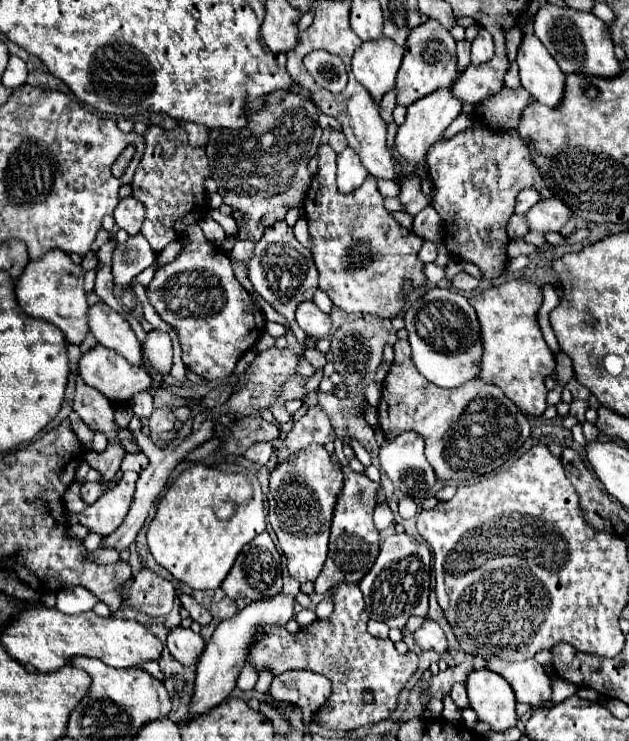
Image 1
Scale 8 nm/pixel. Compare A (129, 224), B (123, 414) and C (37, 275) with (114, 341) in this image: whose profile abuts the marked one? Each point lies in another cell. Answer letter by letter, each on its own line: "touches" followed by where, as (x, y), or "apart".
A: apart
B: apart
C: touches (87, 319)

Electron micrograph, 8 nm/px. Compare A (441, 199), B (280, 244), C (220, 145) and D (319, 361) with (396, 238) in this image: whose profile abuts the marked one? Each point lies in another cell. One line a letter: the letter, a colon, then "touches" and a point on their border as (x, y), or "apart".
A: apart
B: touches (315, 267)
C: touches (307, 191)
D: apart

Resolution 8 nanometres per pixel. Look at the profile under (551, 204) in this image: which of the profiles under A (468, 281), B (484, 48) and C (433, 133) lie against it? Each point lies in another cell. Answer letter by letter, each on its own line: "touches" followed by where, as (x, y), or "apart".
A: apart
B: apart
C: apart

